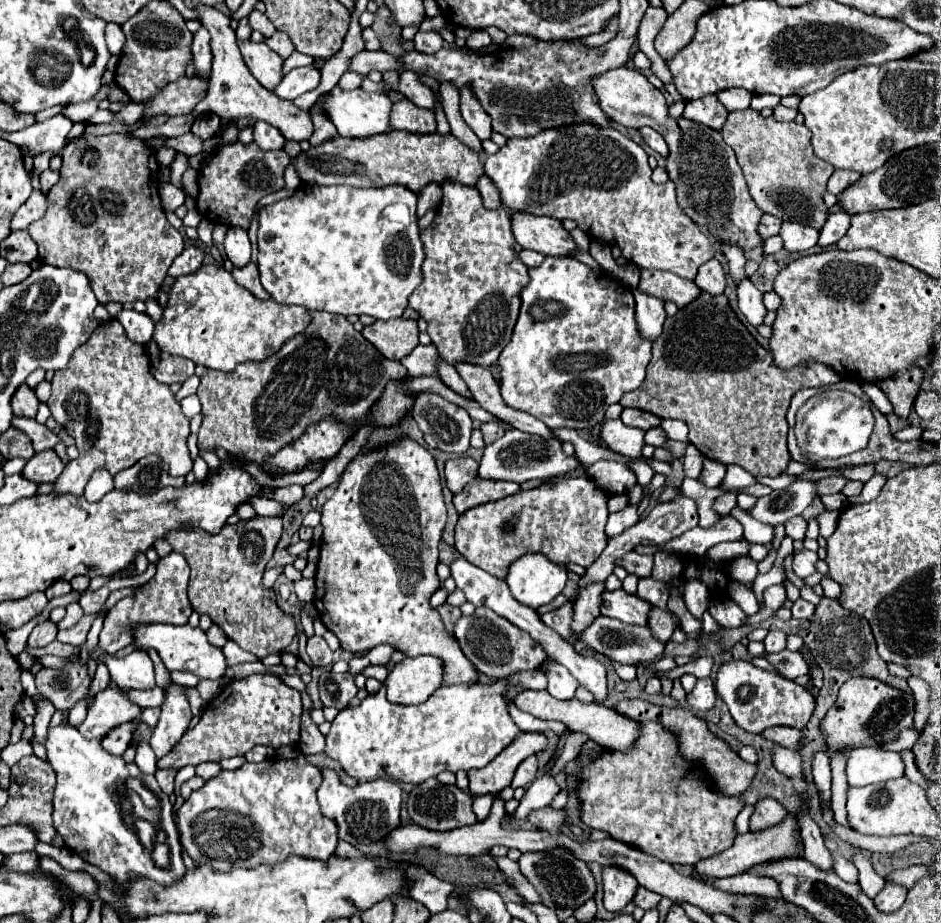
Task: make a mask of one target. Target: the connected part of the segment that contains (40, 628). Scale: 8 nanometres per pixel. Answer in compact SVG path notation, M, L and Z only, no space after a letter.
M50 619L44 621L44 623L38 623L34 627L34 631L30 633L28 637L28 649L40 649L40 647L46 647L48 643L52 643L56 639L56 623L52 623Z

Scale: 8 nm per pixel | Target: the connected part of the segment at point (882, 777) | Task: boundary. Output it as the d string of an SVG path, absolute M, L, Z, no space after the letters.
M860 747L852 749L846 765L846 775L852 787L884 783L890 779L900 779L904 775L904 761L902 755L894 751Z

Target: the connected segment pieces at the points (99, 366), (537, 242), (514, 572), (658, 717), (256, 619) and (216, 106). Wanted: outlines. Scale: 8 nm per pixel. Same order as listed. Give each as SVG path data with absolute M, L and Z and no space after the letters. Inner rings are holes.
M110 319L106 323L100 323L92 337L80 345L70 357L68 369L56 371L52 379L52 395L48 399L48 407L52 411L52 417L66 427L66 431L76 439L76 447L80 451L78 459L68 461L64 467L64 473L56 479L52 493L54 495L84 495L84 487L88 483L88 477L96 469L106 469L110 475L120 473L122 469L128 469L136 461L140 461L146 455L156 453L168 467L172 477L184 477L192 471L190 451L186 447L188 435L190 435L190 423L182 415L180 403L174 399L168 385L156 381L150 375L150 357L146 355L144 345L136 345L128 339L124 327L120 321Z
M512 213L512 233L524 249L540 251L542 255L568 255L576 249L562 221L554 217L532 217L530 213Z
M528 553L528 555L520 557L518 561L514 561L510 565L510 573L506 577L506 583L512 591L512 595L522 605L538 609L540 605L546 605L546 603L554 601L562 593L562 589L566 585L566 569L562 565L556 565L556 563L548 561L542 553Z
M628 699L628 701L622 701L616 705L616 711L620 713L626 713L628 717L632 719L638 719L638 721L658 721L662 723L664 727L668 727L670 733L676 735L678 739L678 751L682 753L682 757L686 761L694 761L694 763L702 763L704 769L714 777L714 785L718 785L718 793L724 795L724 797L734 797L734 795L740 795L756 777L758 773L758 765L756 763L748 763L744 761L724 739L716 737L706 721L694 717L688 709L684 707L674 707L674 709L668 709L668 707L658 707L658 705L652 705L652 703L646 703L646 701L640 701L640 699Z
M252 517L234 525L224 525L220 533L200 533L200 529L188 529L188 533L172 533L166 541L174 551L182 553L190 565L188 599L194 611L210 615L212 621L236 641L244 651L256 653L264 659L270 653L284 651L294 635L294 619L288 617L274 601L274 591L262 585L262 573L270 561L274 547L282 535L282 517Z
M196 5L196 11L200 15L200 23L202 27L208 29L208 33L212 35L212 53L214 53L214 61L212 61L212 77L208 83L208 91L206 97L196 105L196 109L184 117L174 117L168 119L162 127L156 127L156 135L168 135L168 137L180 137L184 133L188 133L192 129L192 123L198 115L210 111L216 113L222 119L222 141L224 143L234 143L236 141L236 133L238 133L238 121L244 117L252 117L256 121L266 121L270 125L274 125L276 129L282 131L282 135L286 139L294 139L294 141L304 141L310 139L314 126L309 111L298 109L292 101L280 99L278 95L274 95L270 89L264 89L256 77L252 77L248 65L244 65L242 53L238 49L238 39L234 29L230 27L230 17L226 17L224 13L220 13L218 9L210 7L210 5ZM282 105L290 105L286 111L282 109Z

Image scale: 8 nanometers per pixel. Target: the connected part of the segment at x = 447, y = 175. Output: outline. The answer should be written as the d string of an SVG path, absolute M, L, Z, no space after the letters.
M388 131L372 137L340 137L310 147L292 159L302 185L352 185L352 187L384 187L404 185L418 193L430 181L442 183L444 179L476 185L484 173L482 159L454 135L416 135L408 131Z

